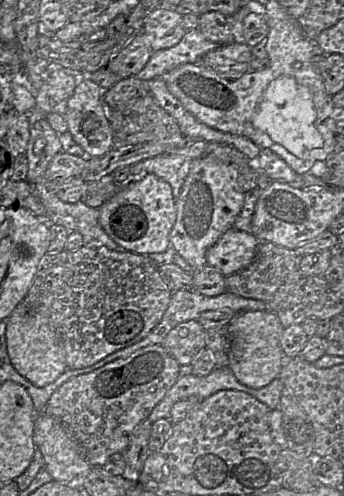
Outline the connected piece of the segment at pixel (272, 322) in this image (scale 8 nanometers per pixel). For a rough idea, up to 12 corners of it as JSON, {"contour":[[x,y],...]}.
{"contour":[[275,312],[239,313],[227,328],[228,366],[261,389],[287,358]]}

